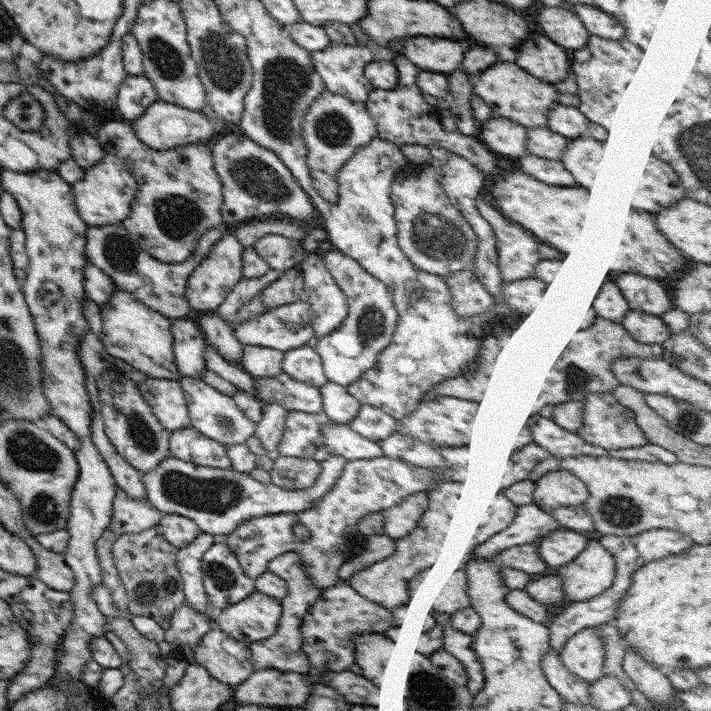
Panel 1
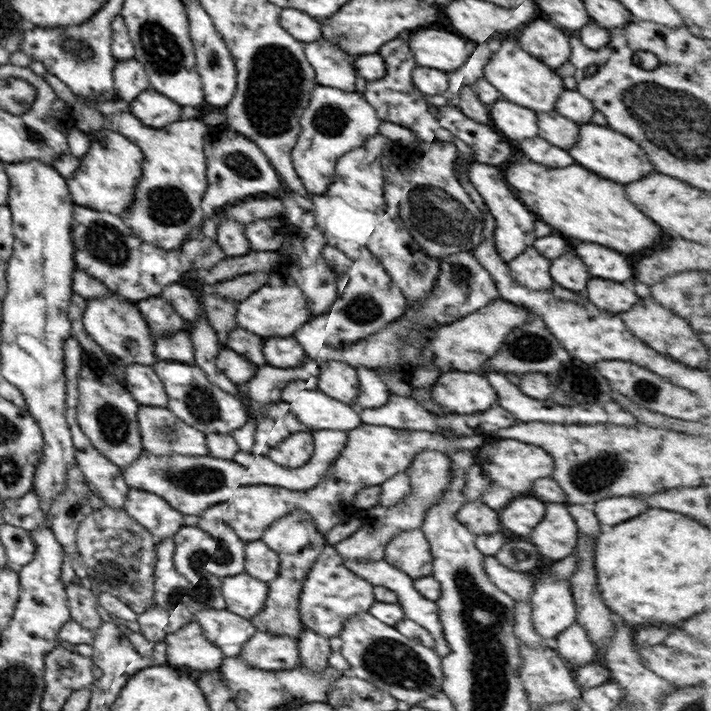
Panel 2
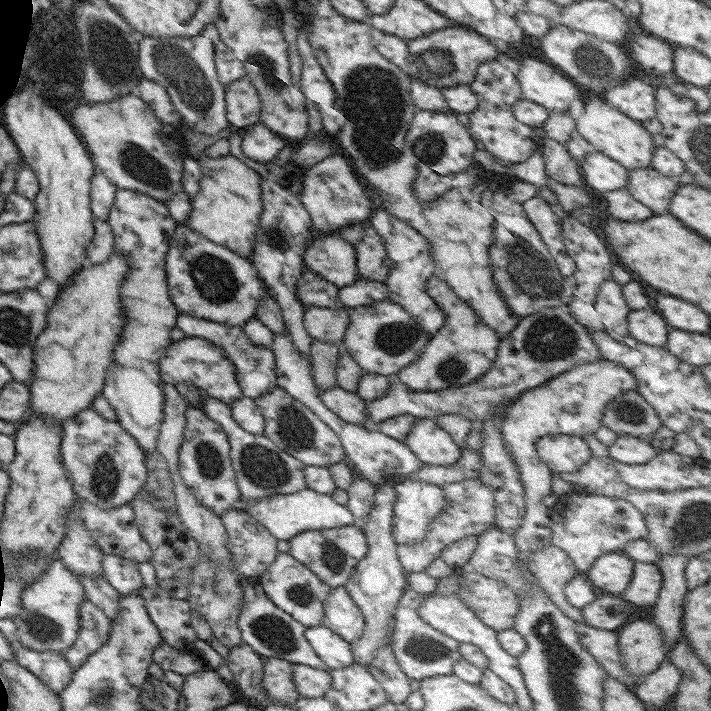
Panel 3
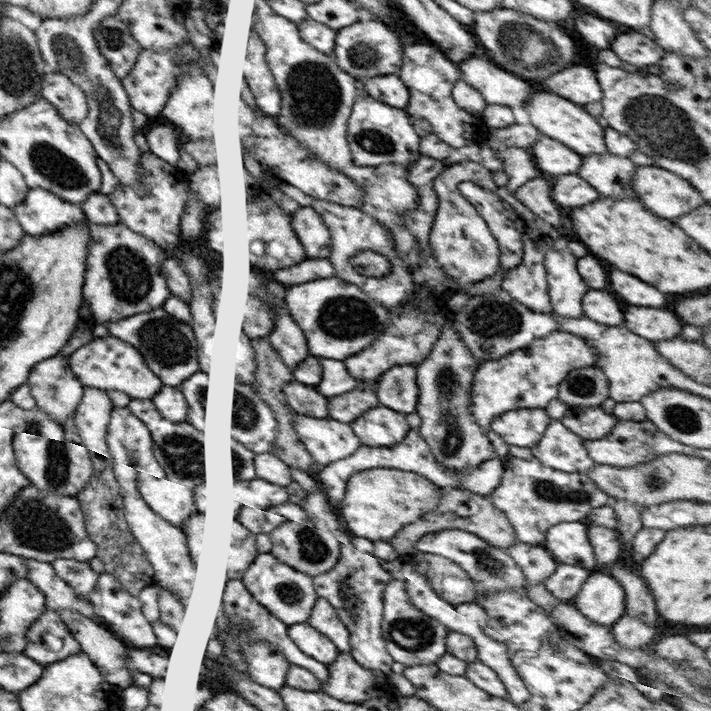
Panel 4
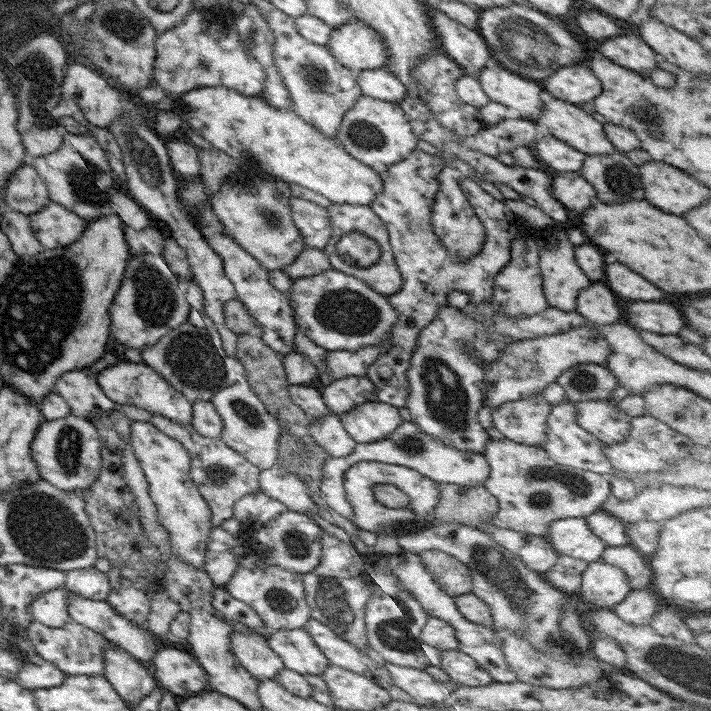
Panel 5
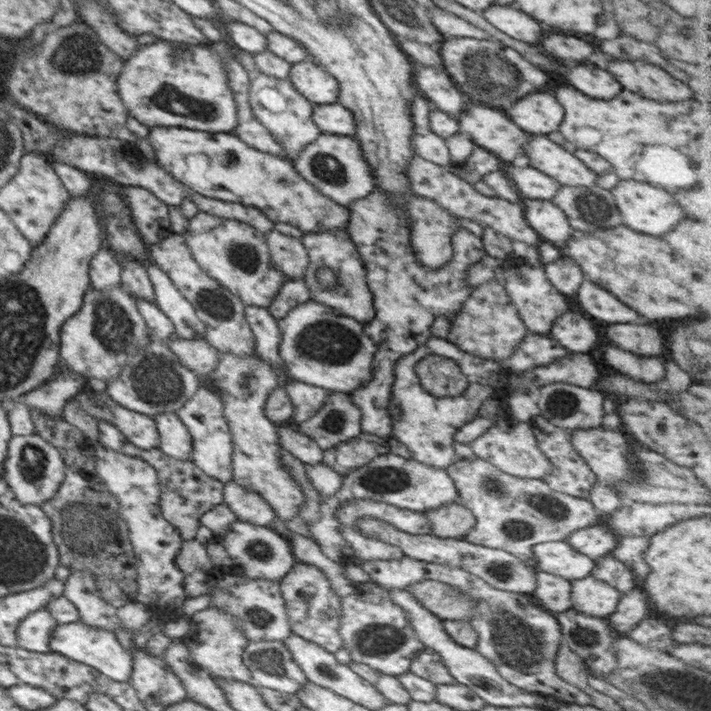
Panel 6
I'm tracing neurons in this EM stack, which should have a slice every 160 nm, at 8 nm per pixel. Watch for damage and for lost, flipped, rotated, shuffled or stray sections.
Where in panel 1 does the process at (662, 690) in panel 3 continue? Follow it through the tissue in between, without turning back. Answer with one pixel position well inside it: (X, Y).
(608, 694)

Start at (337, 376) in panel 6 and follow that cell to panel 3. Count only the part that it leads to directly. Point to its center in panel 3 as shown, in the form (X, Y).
(384, 337)

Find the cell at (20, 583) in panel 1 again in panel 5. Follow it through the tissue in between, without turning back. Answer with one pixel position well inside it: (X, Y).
(76, 650)

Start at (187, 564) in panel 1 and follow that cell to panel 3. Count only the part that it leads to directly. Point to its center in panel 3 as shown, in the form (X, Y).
(272, 634)

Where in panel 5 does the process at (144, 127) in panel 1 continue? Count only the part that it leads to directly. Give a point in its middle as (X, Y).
(184, 157)

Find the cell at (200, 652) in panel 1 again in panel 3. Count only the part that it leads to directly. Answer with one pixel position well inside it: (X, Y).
(310, 682)

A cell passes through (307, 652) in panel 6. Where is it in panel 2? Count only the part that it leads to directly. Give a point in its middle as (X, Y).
(260, 562)

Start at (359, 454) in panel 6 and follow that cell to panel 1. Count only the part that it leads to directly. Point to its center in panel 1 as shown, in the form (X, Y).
(338, 405)

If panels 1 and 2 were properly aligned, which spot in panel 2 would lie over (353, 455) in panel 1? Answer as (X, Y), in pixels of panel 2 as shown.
(342, 428)

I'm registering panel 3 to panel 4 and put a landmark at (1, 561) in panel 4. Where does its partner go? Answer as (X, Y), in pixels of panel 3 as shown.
(51, 553)

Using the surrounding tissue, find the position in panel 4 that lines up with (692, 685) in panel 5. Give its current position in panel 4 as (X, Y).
(696, 692)

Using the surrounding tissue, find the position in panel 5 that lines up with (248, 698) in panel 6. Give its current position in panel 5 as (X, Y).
(277, 684)

